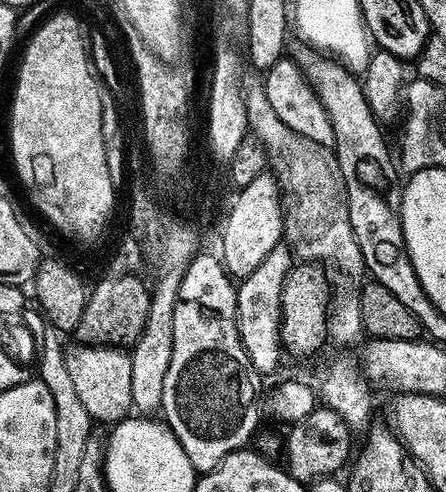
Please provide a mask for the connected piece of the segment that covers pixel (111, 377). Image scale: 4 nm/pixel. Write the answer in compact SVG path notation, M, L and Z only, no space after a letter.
M76 345L69 347L65 353L67 373L71 373L71 381L75 385L75 393L79 401L87 409L87 413L98 424L114 425L126 417L133 407L131 397L131 354L124 347L108 345Z

